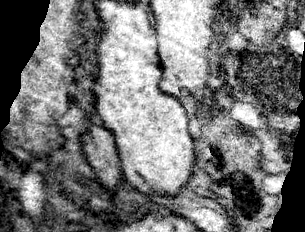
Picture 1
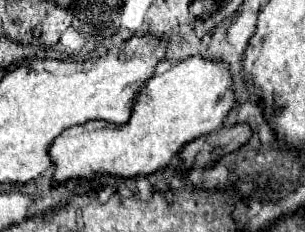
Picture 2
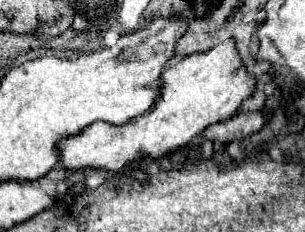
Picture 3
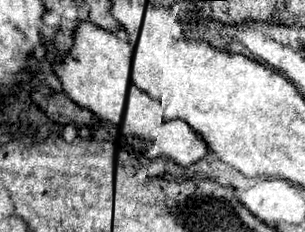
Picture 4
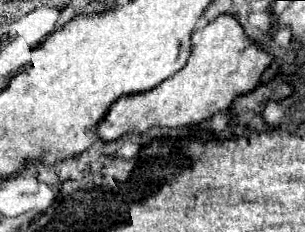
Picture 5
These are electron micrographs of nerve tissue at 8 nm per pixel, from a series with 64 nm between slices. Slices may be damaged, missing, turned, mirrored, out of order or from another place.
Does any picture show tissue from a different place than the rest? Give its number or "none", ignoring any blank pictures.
none

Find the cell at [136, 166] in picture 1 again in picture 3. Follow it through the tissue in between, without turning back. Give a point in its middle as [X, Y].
[209, 82]

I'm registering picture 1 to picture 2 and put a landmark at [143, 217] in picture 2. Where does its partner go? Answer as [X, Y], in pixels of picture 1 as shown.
[60, 90]

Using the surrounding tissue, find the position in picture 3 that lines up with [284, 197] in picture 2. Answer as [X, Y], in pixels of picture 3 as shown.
[289, 192]

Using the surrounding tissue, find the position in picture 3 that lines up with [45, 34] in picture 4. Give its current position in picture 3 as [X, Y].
[270, 38]

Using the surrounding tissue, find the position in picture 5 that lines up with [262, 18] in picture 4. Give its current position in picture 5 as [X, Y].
[30, 3]

